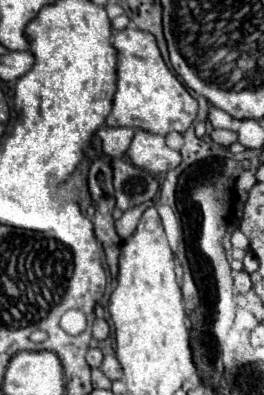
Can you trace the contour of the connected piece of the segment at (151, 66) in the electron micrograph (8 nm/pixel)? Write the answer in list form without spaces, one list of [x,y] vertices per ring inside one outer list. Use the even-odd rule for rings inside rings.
[[[124,28],[114,34],[114,46],[118,50],[118,88],[106,126],[130,126],[162,136],[172,130],[186,132],[196,118],[198,102],[164,64],[156,38],[138,28]]]

